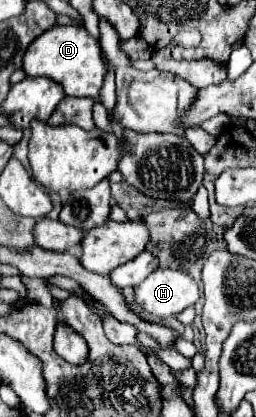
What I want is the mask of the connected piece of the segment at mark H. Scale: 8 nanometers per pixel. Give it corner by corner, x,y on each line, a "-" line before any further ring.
156,269
134,289
134,297
146,313
168,317
192,307
200,297
200,287
184,271

